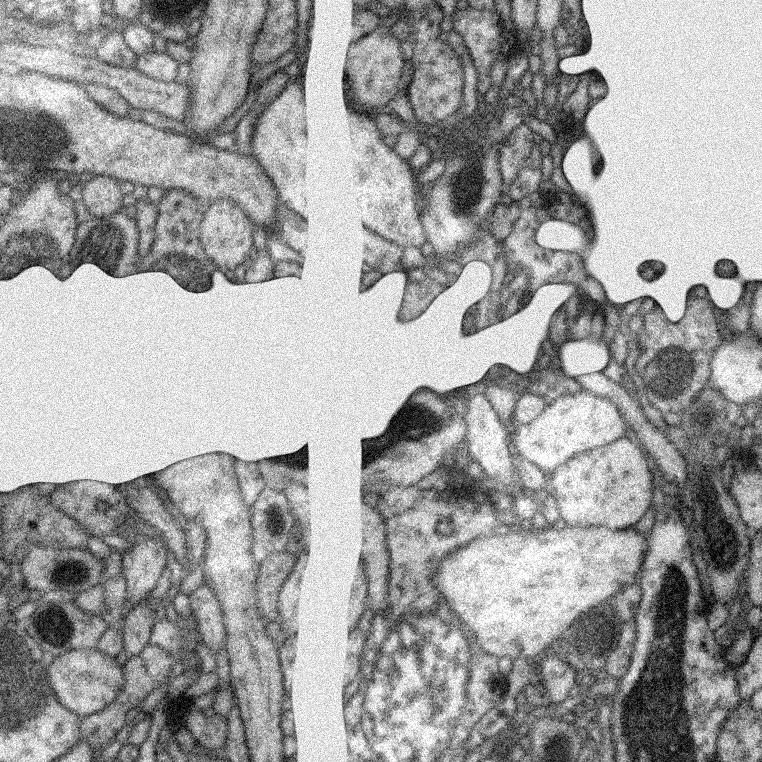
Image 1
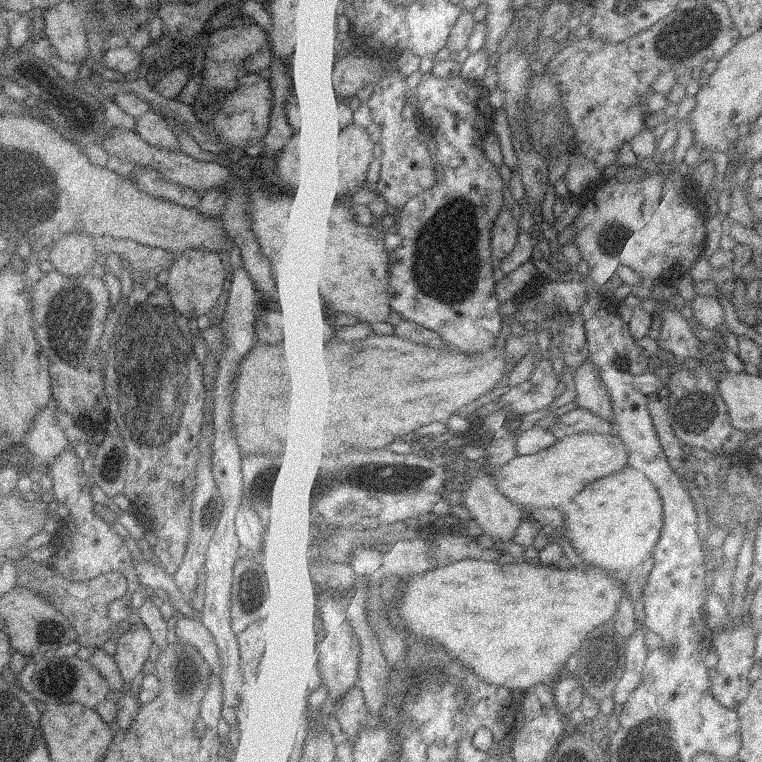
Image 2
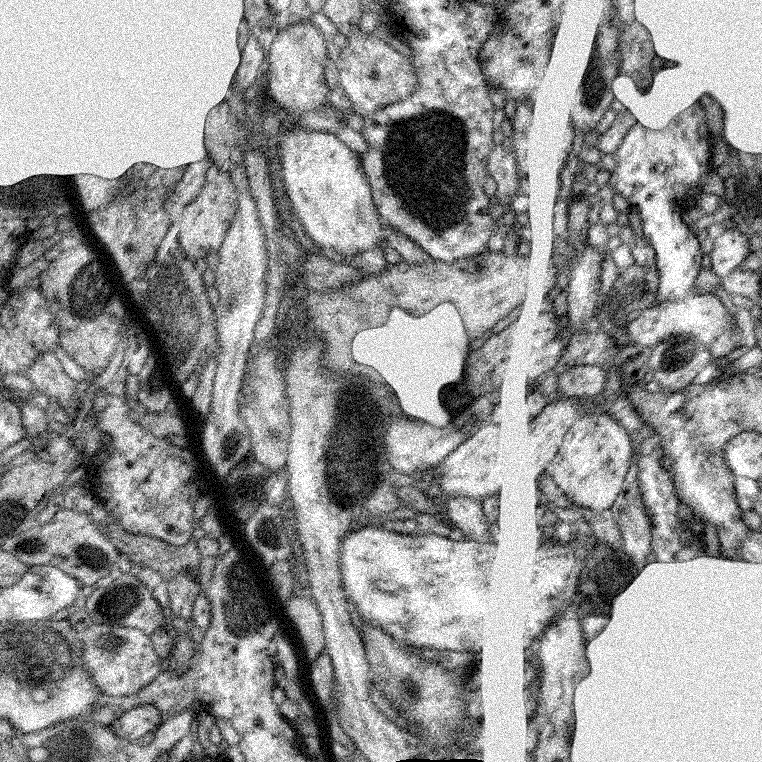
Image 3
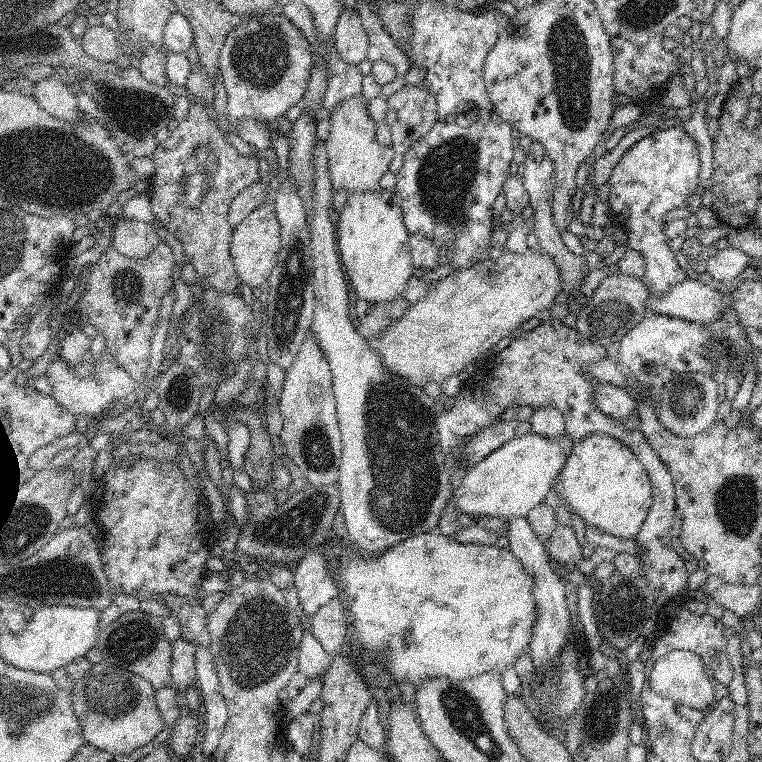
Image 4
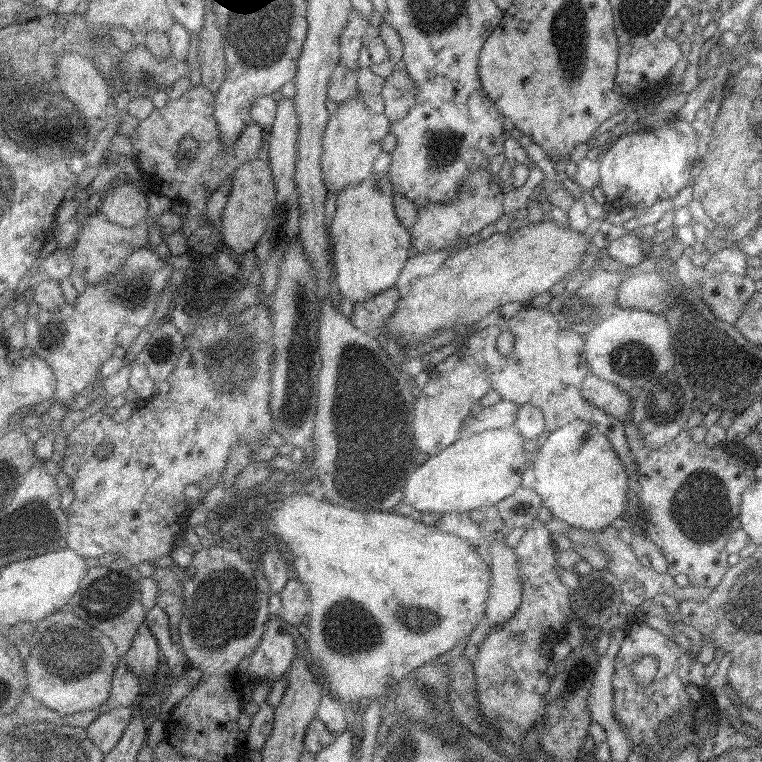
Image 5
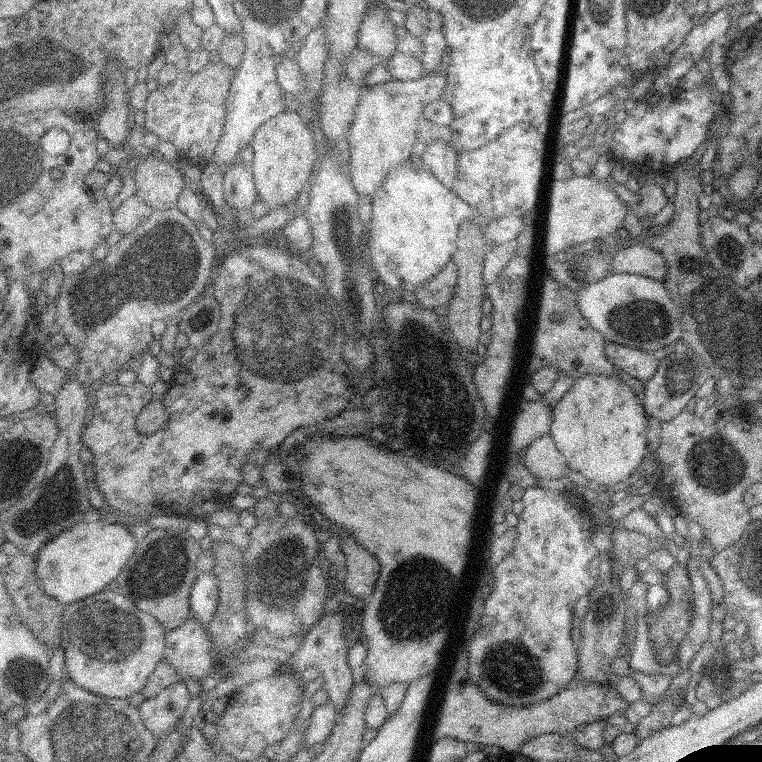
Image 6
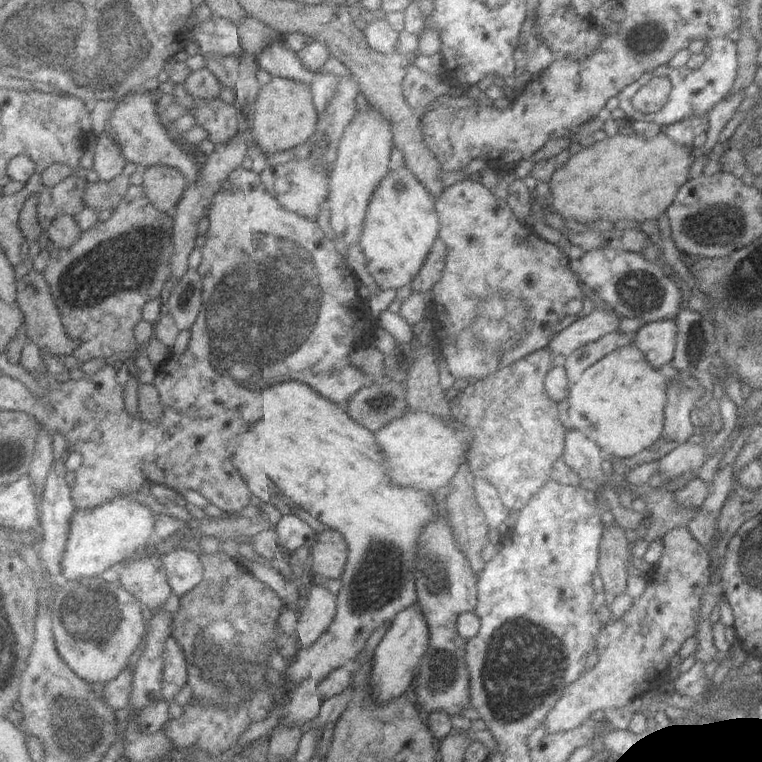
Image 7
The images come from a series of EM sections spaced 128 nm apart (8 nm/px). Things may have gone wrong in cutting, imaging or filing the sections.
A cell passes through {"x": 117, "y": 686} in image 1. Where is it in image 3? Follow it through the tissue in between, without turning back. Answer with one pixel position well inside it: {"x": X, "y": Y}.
{"x": 121, "y": 657}

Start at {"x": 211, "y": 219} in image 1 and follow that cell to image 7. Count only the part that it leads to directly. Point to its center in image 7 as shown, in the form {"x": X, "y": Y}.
{"x": 284, "y": 118}

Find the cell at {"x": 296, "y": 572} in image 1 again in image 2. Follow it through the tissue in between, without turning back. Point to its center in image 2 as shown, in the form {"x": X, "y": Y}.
{"x": 340, "y": 653}

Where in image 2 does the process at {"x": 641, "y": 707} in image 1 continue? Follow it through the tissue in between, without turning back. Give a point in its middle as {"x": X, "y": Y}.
{"x": 671, "y": 717}

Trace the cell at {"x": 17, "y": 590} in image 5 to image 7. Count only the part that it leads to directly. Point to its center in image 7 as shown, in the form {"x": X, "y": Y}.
{"x": 99, "y": 539}

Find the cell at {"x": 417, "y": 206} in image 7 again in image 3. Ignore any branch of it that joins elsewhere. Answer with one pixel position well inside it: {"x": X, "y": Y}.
{"x": 324, "y": 177}

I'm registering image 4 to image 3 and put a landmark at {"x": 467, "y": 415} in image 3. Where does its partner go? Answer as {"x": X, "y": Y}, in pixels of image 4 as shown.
{"x": 501, "y": 419}

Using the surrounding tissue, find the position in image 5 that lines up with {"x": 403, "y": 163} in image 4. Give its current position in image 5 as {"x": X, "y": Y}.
{"x": 395, "y": 144}

